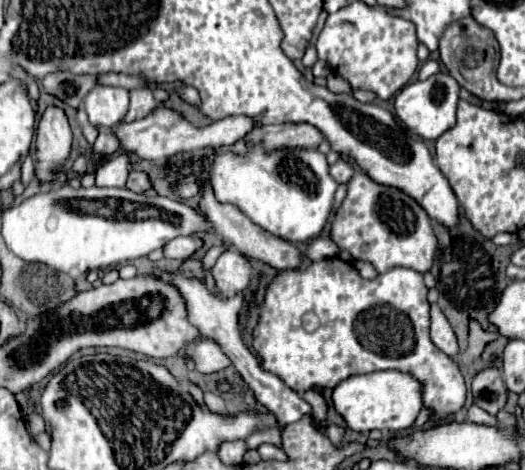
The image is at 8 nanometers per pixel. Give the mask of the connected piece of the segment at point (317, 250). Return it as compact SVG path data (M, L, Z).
M317 237L317 239L313 239L313 241L309 243L305 255L307 255L311 261L319 261L319 259L337 255L337 251L339 251L339 247L333 245L331 239L327 239L327 237Z

